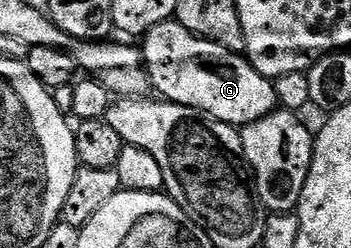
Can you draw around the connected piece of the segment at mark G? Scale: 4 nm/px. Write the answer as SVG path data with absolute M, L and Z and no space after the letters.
M174 19L150 28L142 37L141 51L152 89L164 100L196 108L206 116L236 126L252 124L276 111L274 83L257 74L246 55L230 52L217 46L217 42L194 36Z

